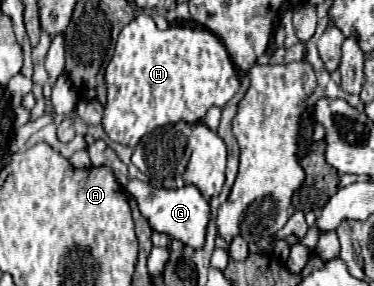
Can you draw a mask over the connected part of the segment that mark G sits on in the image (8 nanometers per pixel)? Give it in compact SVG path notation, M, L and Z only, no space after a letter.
M131 179L127 183L127 193L137 201L141 215L149 221L151 229L157 233L165 233L171 239L177 239L191 249L199 249L205 243L205 229L209 221L209 203L201 197L195 185L185 185L181 189L157 189L139 179Z

